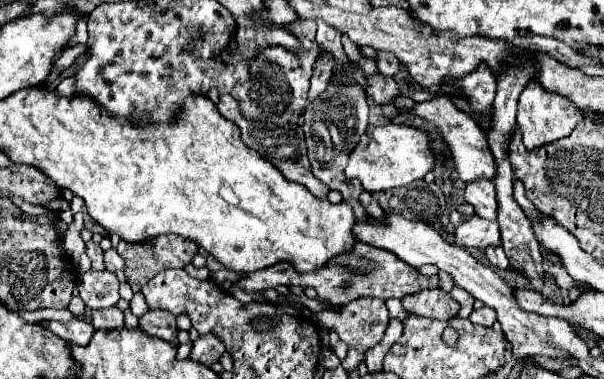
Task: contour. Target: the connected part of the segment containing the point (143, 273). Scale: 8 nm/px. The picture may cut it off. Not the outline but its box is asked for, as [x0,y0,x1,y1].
[116,234,198,292]

